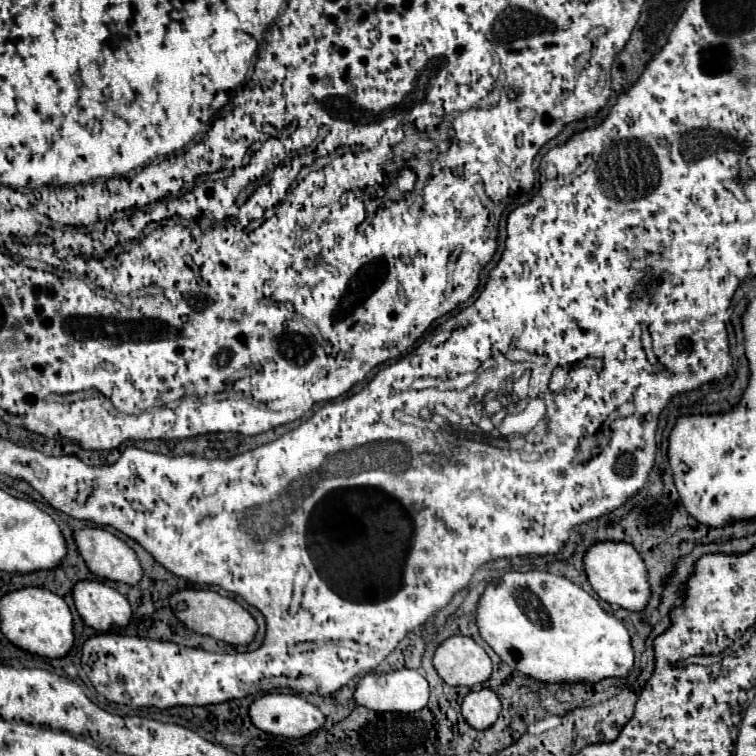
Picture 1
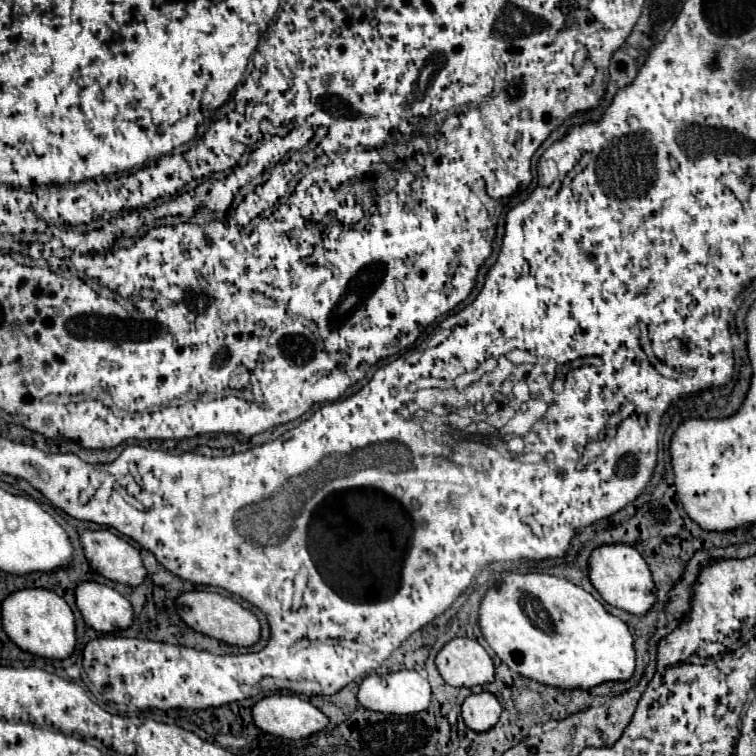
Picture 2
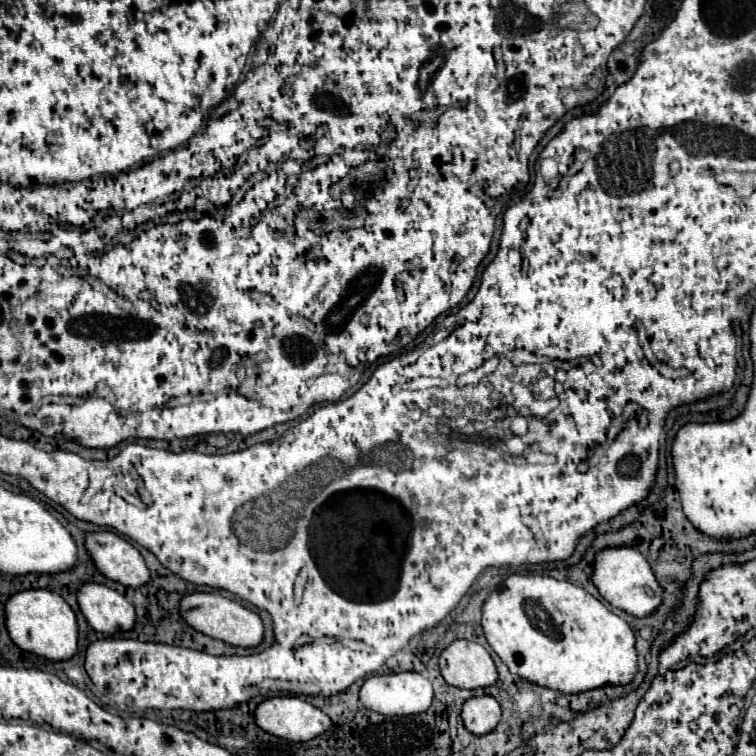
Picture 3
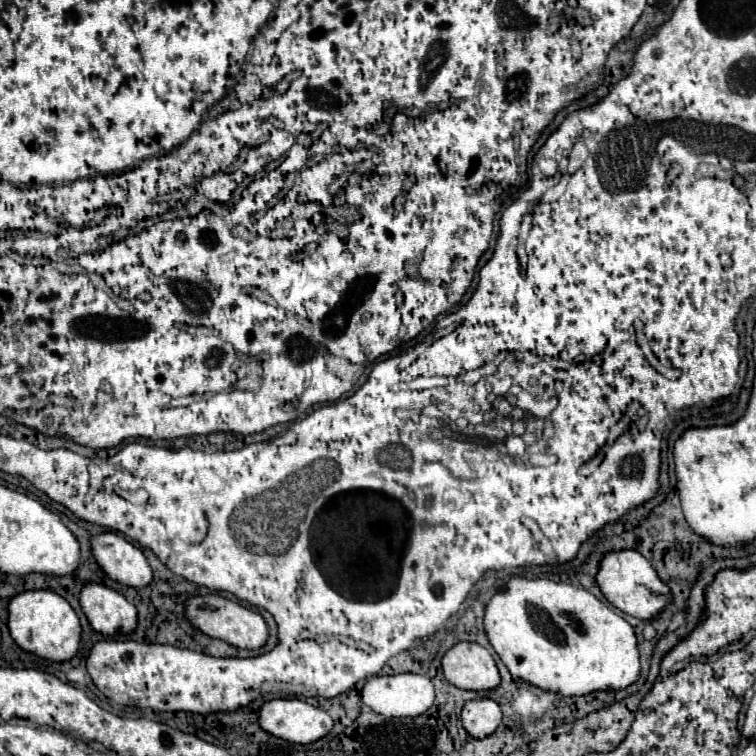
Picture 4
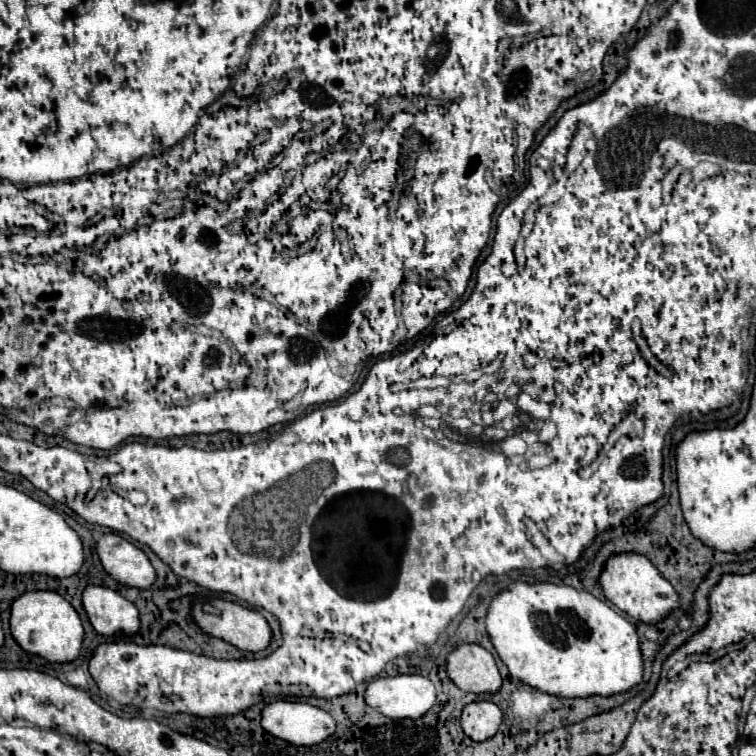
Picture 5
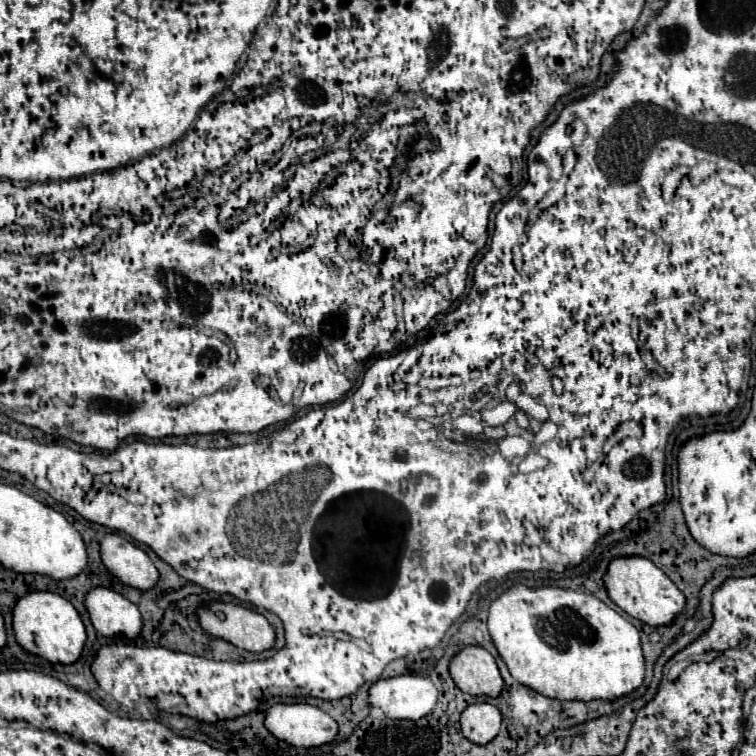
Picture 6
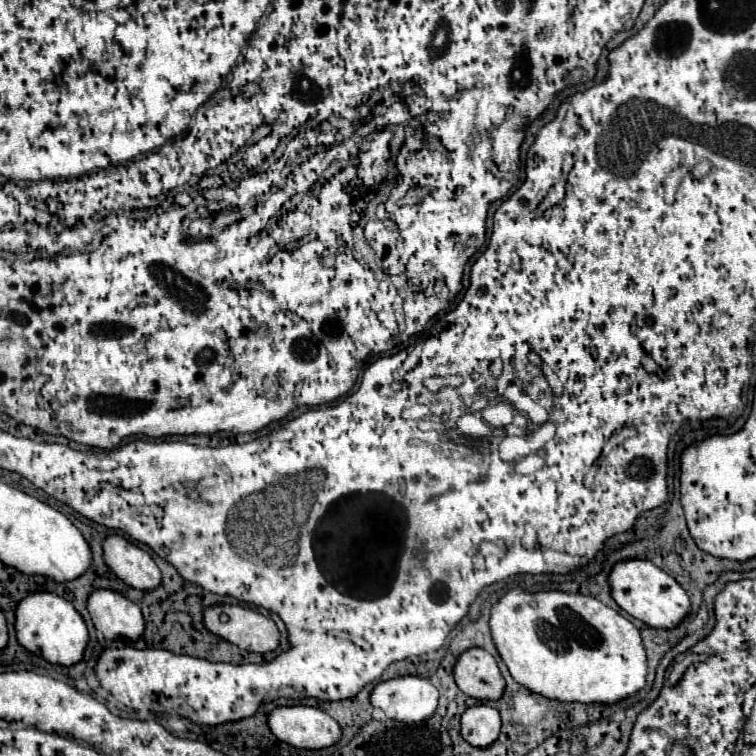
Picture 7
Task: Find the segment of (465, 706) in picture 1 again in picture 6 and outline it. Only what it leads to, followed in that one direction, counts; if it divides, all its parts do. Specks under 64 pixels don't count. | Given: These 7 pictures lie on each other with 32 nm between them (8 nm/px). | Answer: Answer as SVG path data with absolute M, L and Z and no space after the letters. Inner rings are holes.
M476 702L466 706L460 718L464 736L474 744L486 744L492 738L496 738L500 722L502 722L500 710L488 702Z

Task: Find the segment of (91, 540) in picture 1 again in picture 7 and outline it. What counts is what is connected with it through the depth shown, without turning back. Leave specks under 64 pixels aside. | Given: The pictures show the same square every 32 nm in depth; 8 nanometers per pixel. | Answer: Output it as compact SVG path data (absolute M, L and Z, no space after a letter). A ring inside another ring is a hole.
M116 534L106 536L102 550L106 566L128 586L148 592L160 584L160 570L150 554L126 538Z

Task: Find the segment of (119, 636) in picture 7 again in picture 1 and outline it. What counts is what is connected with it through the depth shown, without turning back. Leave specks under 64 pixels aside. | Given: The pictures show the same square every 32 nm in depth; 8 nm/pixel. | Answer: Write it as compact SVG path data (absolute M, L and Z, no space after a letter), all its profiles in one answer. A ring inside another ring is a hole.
M98 580L76 582L72 598L84 624L98 632L108 632L114 626L126 626L130 622L132 610L126 596Z

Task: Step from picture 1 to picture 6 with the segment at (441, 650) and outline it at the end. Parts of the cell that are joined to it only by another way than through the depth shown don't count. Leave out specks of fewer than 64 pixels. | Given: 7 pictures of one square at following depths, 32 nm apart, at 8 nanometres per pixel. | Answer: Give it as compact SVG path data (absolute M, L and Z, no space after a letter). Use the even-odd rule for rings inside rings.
M464 646L454 654L450 676L462 692L474 696L498 696L504 686L494 656L482 646Z

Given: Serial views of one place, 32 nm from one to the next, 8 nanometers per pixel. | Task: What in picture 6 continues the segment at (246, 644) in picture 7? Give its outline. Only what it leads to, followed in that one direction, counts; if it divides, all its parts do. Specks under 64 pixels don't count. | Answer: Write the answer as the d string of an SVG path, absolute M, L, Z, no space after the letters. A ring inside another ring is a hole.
M208 602L208 604L202 604L198 610L196 610L196 616L200 620L200 626L216 636L216 638L222 638L238 648L244 648L244 650L250 650L250 652L262 652L262 650L268 650L274 646L274 628L270 626L270 622L256 610L250 610L246 606L240 606L240 604L232 604L232 602Z

